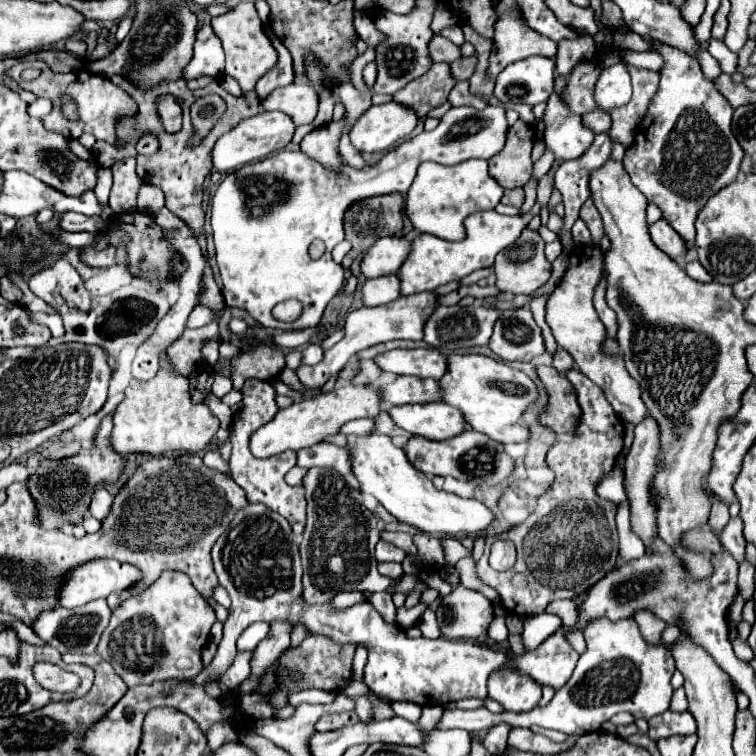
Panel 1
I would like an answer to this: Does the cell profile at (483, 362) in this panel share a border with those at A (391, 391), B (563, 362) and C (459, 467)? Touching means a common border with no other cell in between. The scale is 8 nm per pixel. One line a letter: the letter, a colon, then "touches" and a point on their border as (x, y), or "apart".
A: touches (440, 388)
B: apart
C: touches (486, 435)

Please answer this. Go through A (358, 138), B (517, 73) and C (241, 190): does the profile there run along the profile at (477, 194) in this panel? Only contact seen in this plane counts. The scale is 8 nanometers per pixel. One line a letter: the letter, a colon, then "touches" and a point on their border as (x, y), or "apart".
A: apart
B: apart
C: touches (441, 164)

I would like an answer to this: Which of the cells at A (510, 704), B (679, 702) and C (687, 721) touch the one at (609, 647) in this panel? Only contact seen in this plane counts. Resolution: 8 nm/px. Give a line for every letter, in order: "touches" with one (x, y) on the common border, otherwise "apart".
A: touches (520, 712)
B: touches (671, 698)
C: touches (658, 714)

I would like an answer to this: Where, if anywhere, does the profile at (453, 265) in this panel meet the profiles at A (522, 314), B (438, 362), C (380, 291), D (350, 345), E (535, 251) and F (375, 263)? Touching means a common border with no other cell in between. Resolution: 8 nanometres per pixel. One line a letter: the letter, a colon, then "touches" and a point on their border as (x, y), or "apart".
A: apart
B: apart
C: touches (400, 283)
D: touches (417, 292)
E: touches (507, 246)
F: touches (406, 257)

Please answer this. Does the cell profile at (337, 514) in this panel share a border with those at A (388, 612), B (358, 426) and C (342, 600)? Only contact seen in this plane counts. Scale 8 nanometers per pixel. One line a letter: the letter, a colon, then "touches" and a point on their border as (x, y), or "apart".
A: touches (378, 591)
B: apart
C: touches (347, 589)

